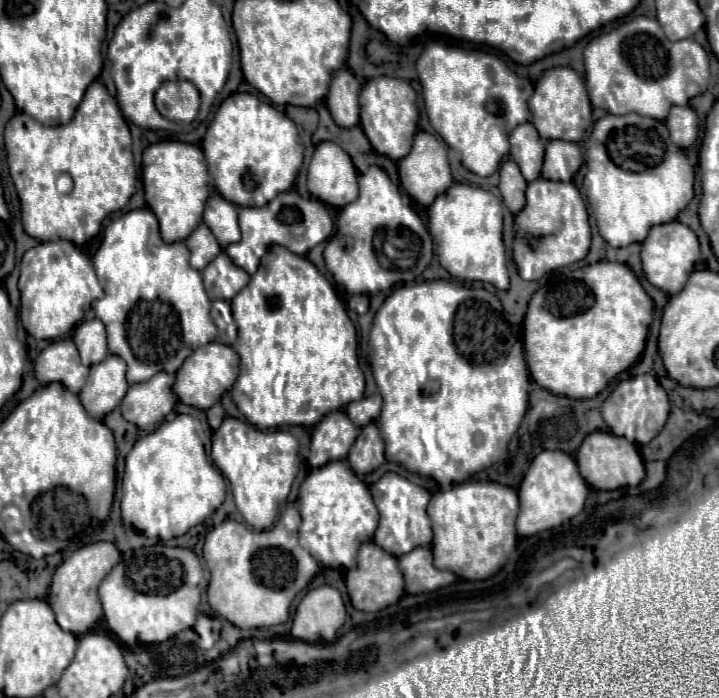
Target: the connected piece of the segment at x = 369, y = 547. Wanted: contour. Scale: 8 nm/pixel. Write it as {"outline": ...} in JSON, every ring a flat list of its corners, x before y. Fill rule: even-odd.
{"outline":[[364,543,360,547,358,567,354,571,350,571,350,579,346,583,348,583,348,593,352,599,352,605,360,611,380,611,388,605,394,605,404,593,404,577,398,571,396,559,374,543]]}

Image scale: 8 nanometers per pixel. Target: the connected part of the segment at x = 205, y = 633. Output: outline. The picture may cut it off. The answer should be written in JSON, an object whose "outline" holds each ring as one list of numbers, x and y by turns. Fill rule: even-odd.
{"outline":[[198,615,194,631,200,637,200,647,210,649,220,637,220,621,212,619,212,617,206,617,206,615]]}

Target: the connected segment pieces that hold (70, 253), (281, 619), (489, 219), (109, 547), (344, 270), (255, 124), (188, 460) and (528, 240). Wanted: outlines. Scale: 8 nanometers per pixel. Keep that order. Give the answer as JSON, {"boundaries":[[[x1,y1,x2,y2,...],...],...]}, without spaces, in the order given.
{"boundaries":[[[56,239,28,250,20,263,20,321,34,339,56,339,82,321,90,303,104,295,92,261,70,241]],[[288,505,278,523,266,531,252,531,226,519,206,535,204,559,210,569,208,603,240,629,272,627,288,621,290,603,318,573,318,561,298,543,300,513]],[[454,183,428,207,428,221,430,235,438,245,440,265,450,275,466,281,492,283,498,289,510,287,502,241,502,205,498,197,480,187]],[[98,541,80,547,56,569,48,593,48,603,56,615,58,625,64,631,82,635,96,625,96,621,102,617,102,607,98,601,98,585,118,561,120,561,120,551,116,549,116,545,108,541]],[[370,167,360,175,358,185,360,197,340,211,336,233,326,243,326,267,332,271,336,283,350,295,374,295,378,291,388,291,400,281,412,285,412,273,416,281,434,255,428,229,411,204,404,203,399,186,390,181,384,169]],[[234,93,220,105,202,149,215,188,224,199,240,207,262,207,280,191,288,191,304,157,304,145,294,121,250,93]],[[178,415,174,421,162,423,154,433,140,437,132,451,126,455,124,481,122,481,122,521,144,533,146,537,160,537,164,541,184,535,194,525,202,523,214,513,226,497,226,481,218,467,214,467,204,451,200,437,196,435,194,419,190,415]],[[536,179,528,183,526,207,514,219,512,255,518,273,526,281,538,281,544,273,582,261,590,249,590,223,580,191,572,183]]]}

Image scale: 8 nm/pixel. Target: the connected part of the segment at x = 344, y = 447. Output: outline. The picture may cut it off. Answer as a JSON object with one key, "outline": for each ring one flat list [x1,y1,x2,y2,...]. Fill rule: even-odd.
{"outline":[[332,411,328,413,312,433,310,443,310,467,322,467,324,463,330,463,332,459,344,459,356,441,358,429,354,423,344,415,344,411]]}

